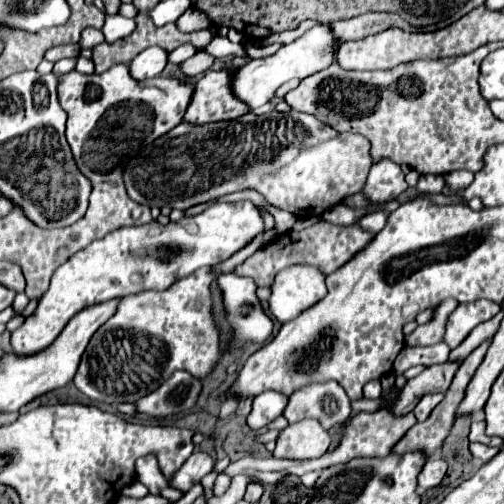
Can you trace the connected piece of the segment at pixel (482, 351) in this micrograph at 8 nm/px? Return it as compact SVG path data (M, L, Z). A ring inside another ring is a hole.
M486 339L486 341L482 341L466 359L464 359L464 363L460 363L460 367L458 367L458 371L456 371L456 375L454 375L454 381L452 381L452 385L450 385L450 389L446 391L446 395L444 395L444 399L434 407L434 411L430 413L430 417L424 421L424 423L416 423L398 443L396 443L396 447L392 449L392 451L396 451L396 453L408 453L408 451L422 451L426 457L428 455L432 455L442 443L444 443L444 439L448 437L448 433L450 433L450 429L452 429L452 425L454 425L454 413L456 413L456 407L460 405L460 401L464 399L464 391L466 391L466 385L470 383L470 379L472 379L472 375L474 375L474 371L478 369L478 365L482 363L482 359L484 359L484 355L486 355L486 351L488 351L488 345L490 345L490 339Z

